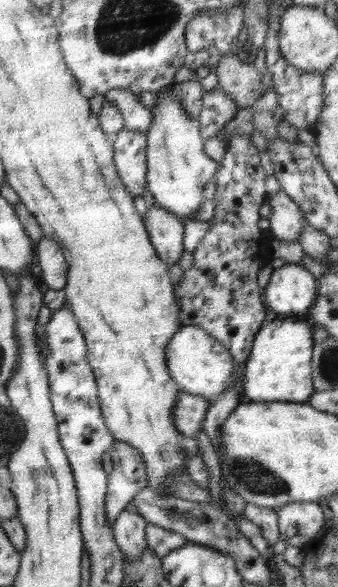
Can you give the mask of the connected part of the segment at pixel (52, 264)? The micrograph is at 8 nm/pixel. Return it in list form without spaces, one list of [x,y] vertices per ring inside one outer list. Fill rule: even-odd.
[[[43,238],[35,247],[35,258],[43,289],[63,289],[68,280],[68,263],[60,245],[52,239]]]

